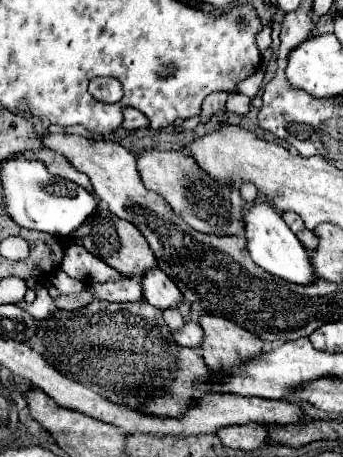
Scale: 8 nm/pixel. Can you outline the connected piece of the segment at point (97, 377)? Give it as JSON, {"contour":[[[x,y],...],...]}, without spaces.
{"contour":[[[92,301],[76,311],[56,309],[48,319],[36,321],[36,327],[36,335],[28,345],[56,371],[94,389],[100,397],[116,405],[130,405],[140,413],[176,417],[192,401],[190,387],[194,387],[194,379],[210,375],[194,349],[174,345],[172,329],[164,323],[162,311],[146,301]]]}

